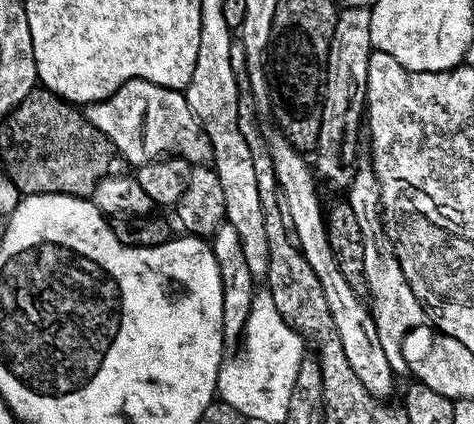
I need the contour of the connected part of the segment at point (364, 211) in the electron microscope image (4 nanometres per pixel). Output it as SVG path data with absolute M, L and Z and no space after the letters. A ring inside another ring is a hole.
M369 169L358 170L347 188L347 194L347 201L351 209L355 209L355 217L359 217L359 225L365 238L363 273L367 273L367 306L373 313L375 329L379 333L379 345L383 345L387 365L391 365L394 376L401 377L407 372L407 361L403 361L403 341L409 331L426 326L425 310L423 305L419 305L415 293L411 293L407 277L383 234L381 187L377 183L377 176Z

